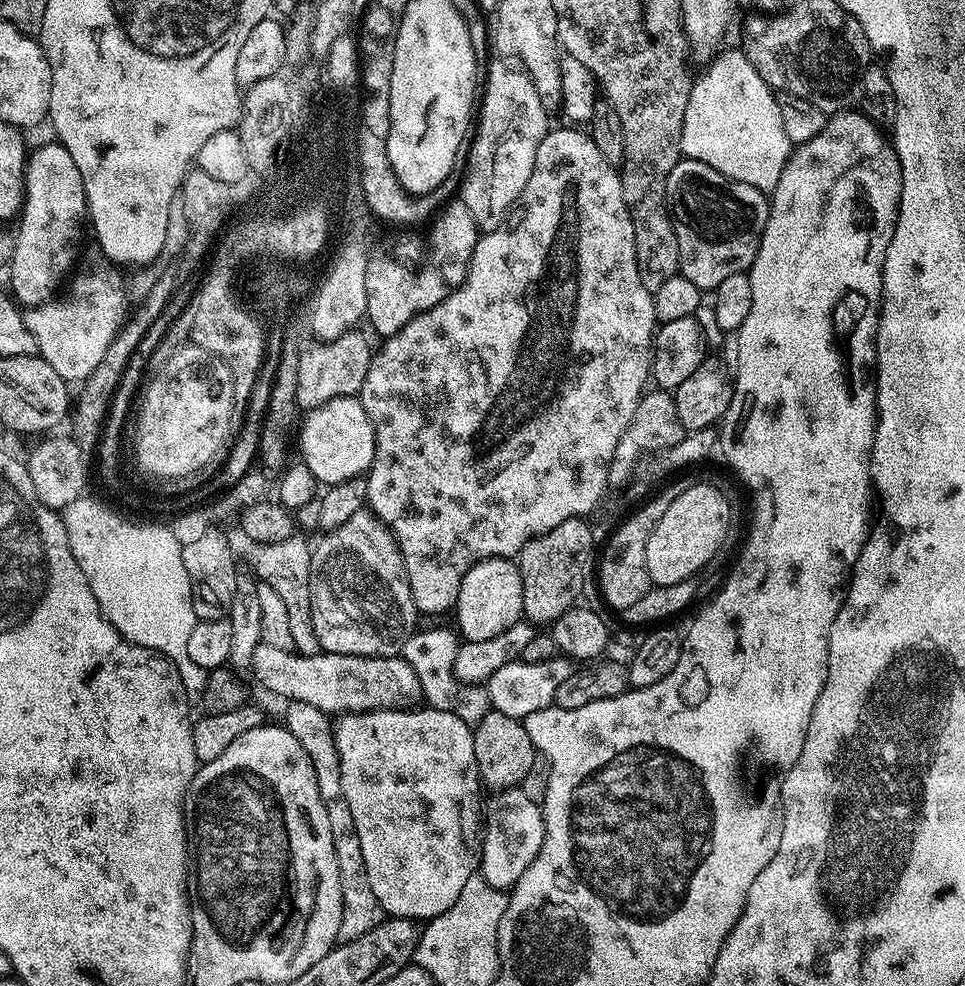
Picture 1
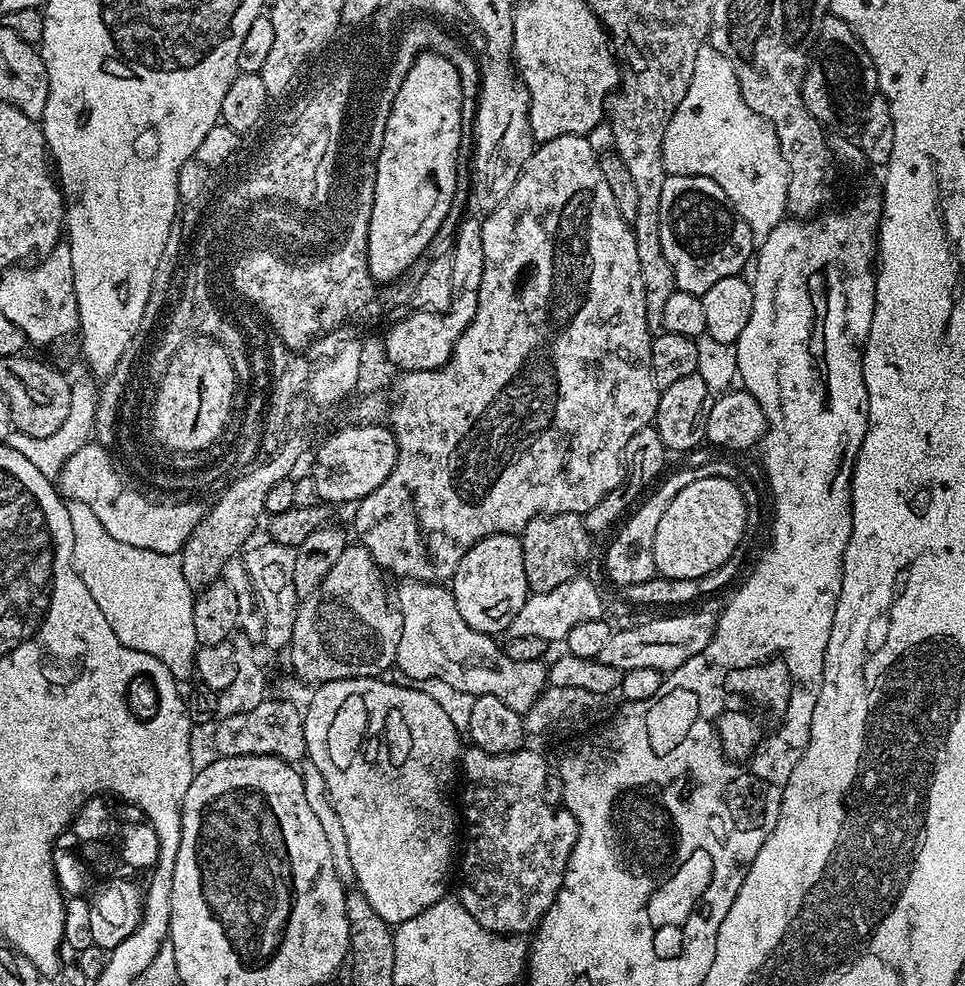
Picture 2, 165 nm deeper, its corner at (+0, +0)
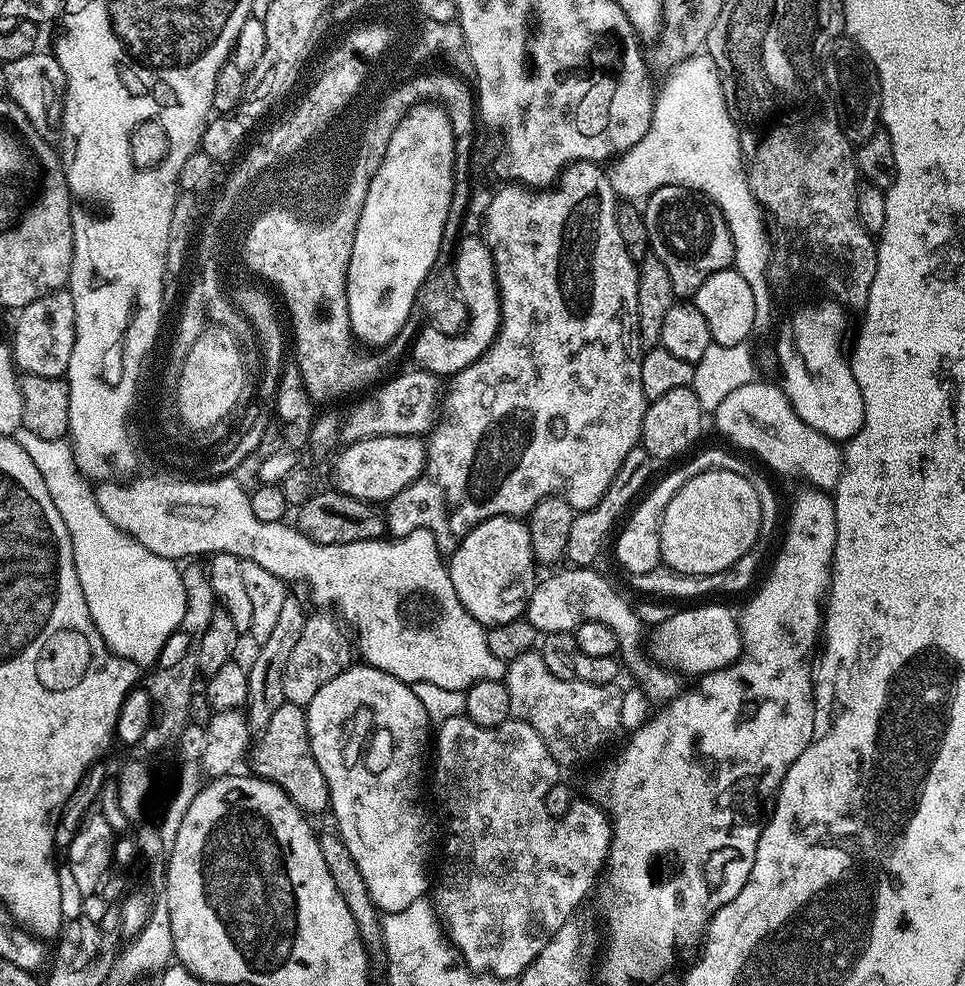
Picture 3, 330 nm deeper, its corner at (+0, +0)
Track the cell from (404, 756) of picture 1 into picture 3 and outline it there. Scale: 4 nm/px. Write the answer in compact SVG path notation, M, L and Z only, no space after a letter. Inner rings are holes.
M359 666L360 668L345 667L344 671L338 673L318 694L314 694L312 701L306 706L308 718L308 741L314 754L314 762L318 762L318 770L322 770L324 781L328 787L328 803L331 815L336 815L335 831L344 839L346 850L350 850L350 858L358 866L358 871L362 873L362 882L366 882L366 890L370 890L370 898L376 904L381 913L387 914L406 910L413 902L421 899L430 888L430 872L428 876L428 824L424 821L424 812L420 809L420 779L425 779L426 764L424 768L424 747L429 747L430 732L428 727L430 721L426 710L422 710L422 702L414 698L412 685L405 684L404 681L394 678L389 672L383 672L377 668Z

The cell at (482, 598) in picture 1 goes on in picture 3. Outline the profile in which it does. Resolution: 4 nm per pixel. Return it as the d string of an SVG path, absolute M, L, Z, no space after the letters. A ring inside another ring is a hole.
M495 516L459 537L457 544L447 566L462 606L485 626L521 619L538 583L538 565L532 556L527 523L514 516Z

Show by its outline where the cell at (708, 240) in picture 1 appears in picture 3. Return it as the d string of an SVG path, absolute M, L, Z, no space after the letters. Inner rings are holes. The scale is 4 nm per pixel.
M673 184L662 186L648 197L642 211L651 255L657 256L662 266L666 266L676 297L695 297L706 278L731 265L734 246L724 219L715 204L691 188Z

